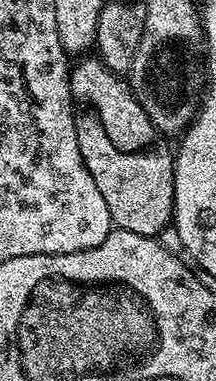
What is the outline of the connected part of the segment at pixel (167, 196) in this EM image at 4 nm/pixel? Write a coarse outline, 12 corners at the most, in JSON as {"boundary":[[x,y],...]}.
{"boundary":[[70,71],[84,167],[117,228],[174,216],[174,153],[129,80]]}

